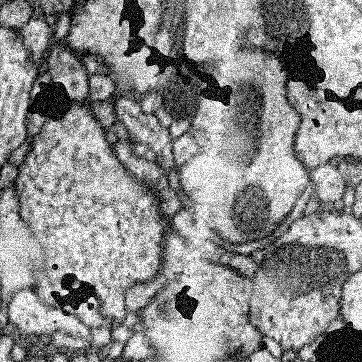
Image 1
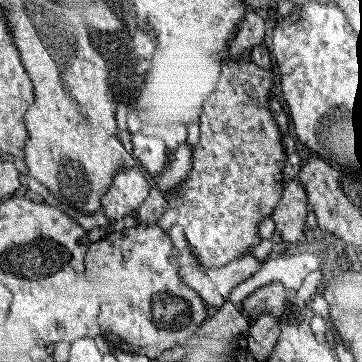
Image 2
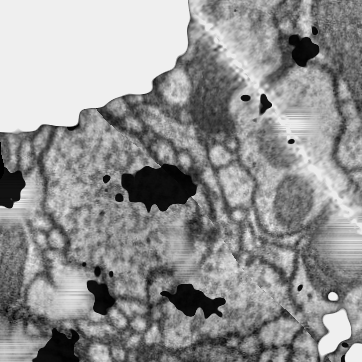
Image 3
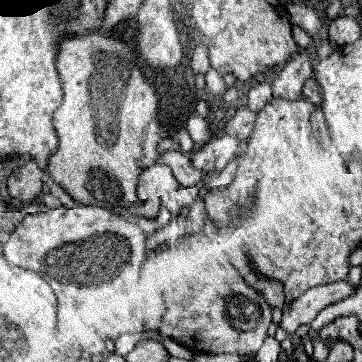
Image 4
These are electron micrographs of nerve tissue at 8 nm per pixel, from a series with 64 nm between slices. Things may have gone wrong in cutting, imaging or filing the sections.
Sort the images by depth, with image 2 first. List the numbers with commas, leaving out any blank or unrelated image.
2, 4, 1, 3

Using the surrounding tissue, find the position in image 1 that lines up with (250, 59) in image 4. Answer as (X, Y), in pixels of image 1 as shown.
(114, 51)

